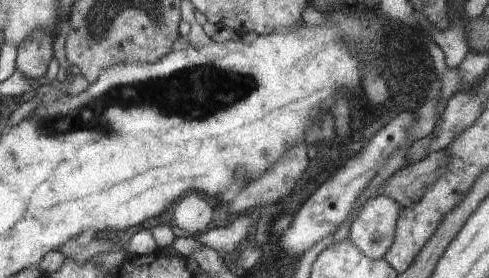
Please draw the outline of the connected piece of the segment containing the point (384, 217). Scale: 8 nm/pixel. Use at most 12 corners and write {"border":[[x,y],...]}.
{"border":[[368,198],[349,228],[367,257],[384,259],[401,206]]}

